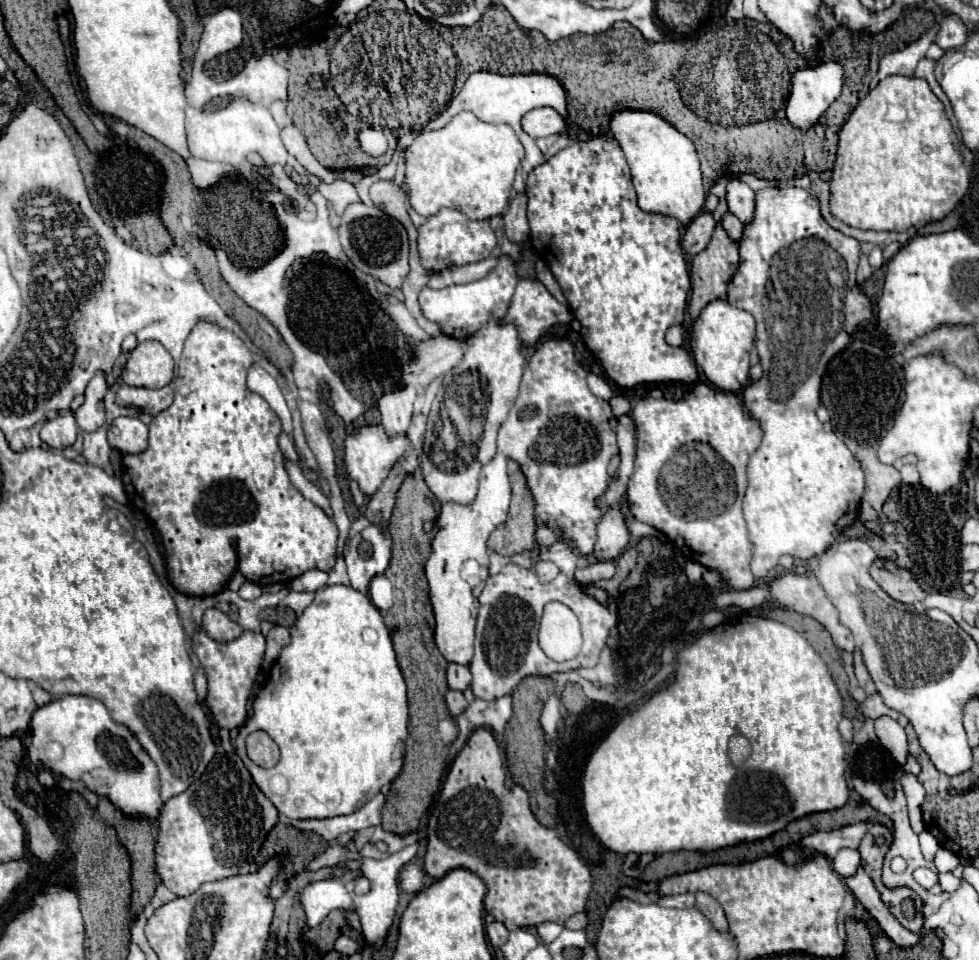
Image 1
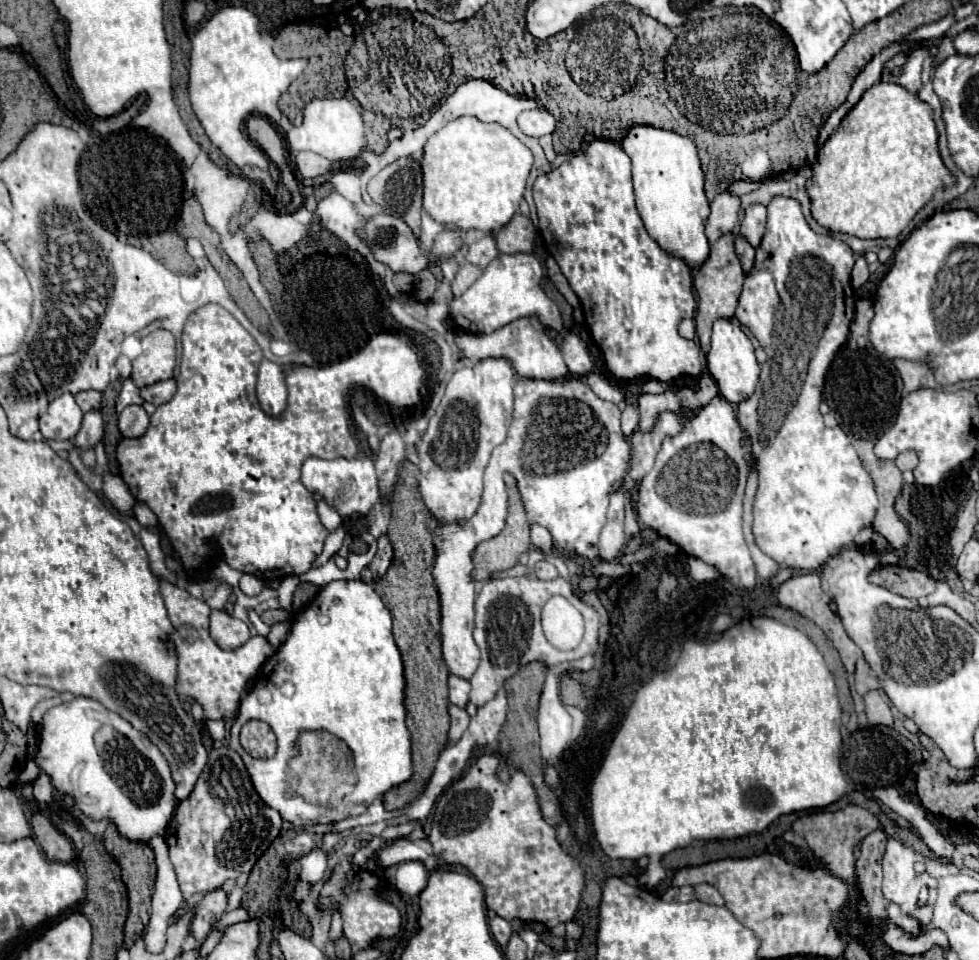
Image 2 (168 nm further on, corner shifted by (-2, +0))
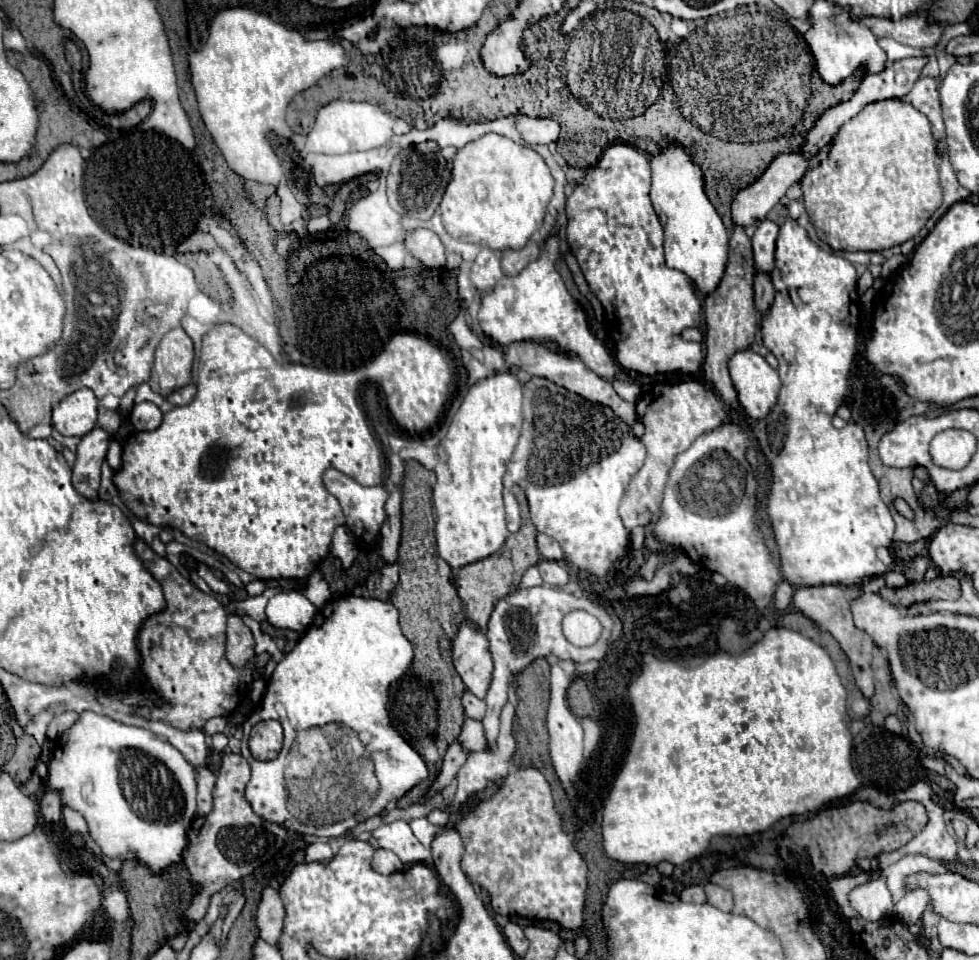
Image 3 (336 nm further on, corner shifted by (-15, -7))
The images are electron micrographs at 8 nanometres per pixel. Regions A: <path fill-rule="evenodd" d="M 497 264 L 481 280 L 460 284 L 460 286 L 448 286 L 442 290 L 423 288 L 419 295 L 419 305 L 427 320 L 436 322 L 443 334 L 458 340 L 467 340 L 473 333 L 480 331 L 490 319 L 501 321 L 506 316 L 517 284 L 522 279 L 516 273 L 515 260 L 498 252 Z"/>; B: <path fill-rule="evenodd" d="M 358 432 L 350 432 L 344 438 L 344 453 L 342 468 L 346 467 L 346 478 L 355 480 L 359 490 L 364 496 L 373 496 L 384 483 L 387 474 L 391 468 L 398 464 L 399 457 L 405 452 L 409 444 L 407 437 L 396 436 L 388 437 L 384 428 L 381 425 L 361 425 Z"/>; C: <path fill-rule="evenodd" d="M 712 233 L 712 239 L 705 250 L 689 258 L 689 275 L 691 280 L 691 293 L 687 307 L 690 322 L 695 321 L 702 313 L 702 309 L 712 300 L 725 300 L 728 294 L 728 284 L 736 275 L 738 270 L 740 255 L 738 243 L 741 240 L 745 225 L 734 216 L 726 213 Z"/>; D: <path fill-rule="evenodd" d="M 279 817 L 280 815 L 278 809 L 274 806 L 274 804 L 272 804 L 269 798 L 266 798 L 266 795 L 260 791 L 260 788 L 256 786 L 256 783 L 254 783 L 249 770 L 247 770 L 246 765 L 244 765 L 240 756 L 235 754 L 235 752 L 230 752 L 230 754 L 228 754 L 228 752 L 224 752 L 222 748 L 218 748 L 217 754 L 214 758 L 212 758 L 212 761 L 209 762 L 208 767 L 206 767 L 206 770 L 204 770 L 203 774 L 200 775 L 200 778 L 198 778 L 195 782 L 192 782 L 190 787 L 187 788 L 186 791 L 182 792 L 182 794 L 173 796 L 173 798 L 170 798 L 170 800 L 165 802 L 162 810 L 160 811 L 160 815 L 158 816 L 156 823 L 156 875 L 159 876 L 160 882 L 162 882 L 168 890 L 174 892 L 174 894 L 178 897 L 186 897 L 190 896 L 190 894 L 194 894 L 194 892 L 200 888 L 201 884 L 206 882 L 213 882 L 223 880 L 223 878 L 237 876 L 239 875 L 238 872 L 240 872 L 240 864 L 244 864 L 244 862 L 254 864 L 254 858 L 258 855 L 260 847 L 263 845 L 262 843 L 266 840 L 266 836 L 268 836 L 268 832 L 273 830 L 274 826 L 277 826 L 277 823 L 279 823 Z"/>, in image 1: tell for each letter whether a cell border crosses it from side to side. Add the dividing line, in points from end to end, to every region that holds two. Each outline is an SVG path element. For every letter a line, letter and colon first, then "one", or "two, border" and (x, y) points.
A: one
B: one
C: two, border (720, 224), (727, 236), (737, 243)
D: one

